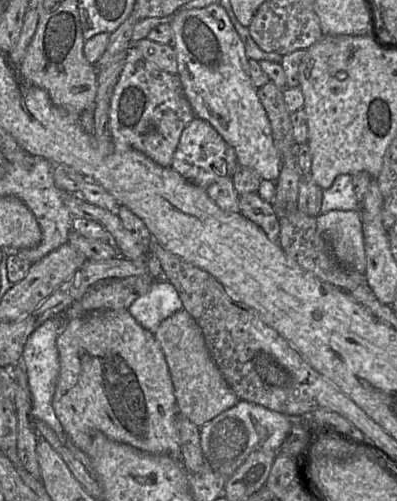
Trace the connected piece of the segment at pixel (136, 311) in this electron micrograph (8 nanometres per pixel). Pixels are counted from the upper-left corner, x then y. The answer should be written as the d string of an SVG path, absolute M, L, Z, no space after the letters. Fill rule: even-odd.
M156 279L144 295L132 302L128 311L154 334L163 320L181 309L183 304L175 287L165 279Z

